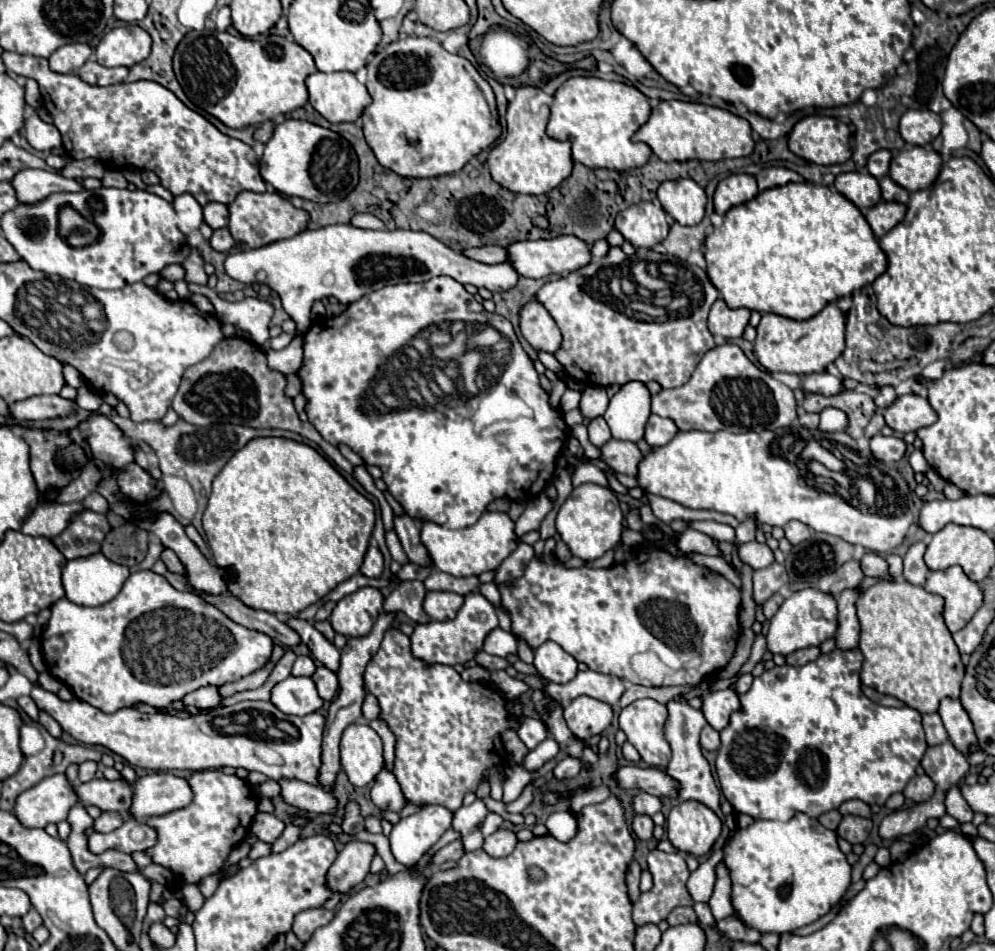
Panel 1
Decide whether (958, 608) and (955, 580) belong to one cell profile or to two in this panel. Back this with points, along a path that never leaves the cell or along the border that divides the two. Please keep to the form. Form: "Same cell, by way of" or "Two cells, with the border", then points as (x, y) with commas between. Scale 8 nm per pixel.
Same cell, by way of (957, 594)

